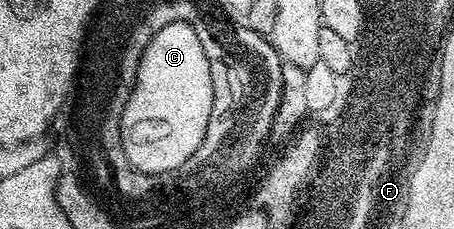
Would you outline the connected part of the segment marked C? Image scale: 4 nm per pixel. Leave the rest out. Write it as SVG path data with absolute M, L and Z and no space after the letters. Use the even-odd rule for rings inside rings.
M181 22L165 24L144 49L137 68L136 82L130 89L128 102L120 116L120 140L123 152L133 169L148 176L167 174L170 170L178 171L194 156L196 147L203 142L205 127L204 119L194 118L195 105L199 105L200 112L206 116L212 113L210 62L206 59L193 27ZM171 82L199 82L199 87L196 90L191 86L175 87L171 86Z

